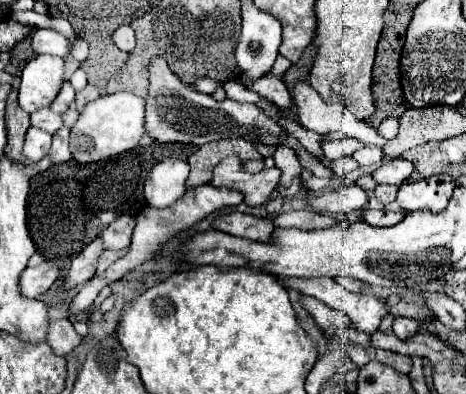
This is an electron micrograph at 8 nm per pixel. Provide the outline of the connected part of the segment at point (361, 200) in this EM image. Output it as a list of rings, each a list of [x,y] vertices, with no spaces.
[[[335,186],[333,190],[311,198],[309,204],[315,210],[351,216],[353,212],[361,210],[367,204],[367,192],[361,190],[359,186]]]

